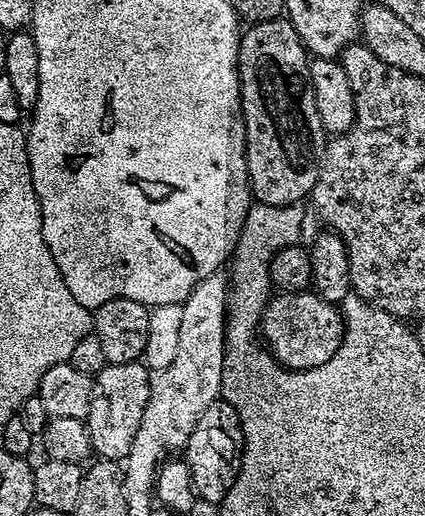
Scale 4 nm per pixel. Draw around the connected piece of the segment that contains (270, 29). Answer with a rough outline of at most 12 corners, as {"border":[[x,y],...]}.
{"border":[[288,17],[237,44],[249,189],[301,204],[327,141]]}

